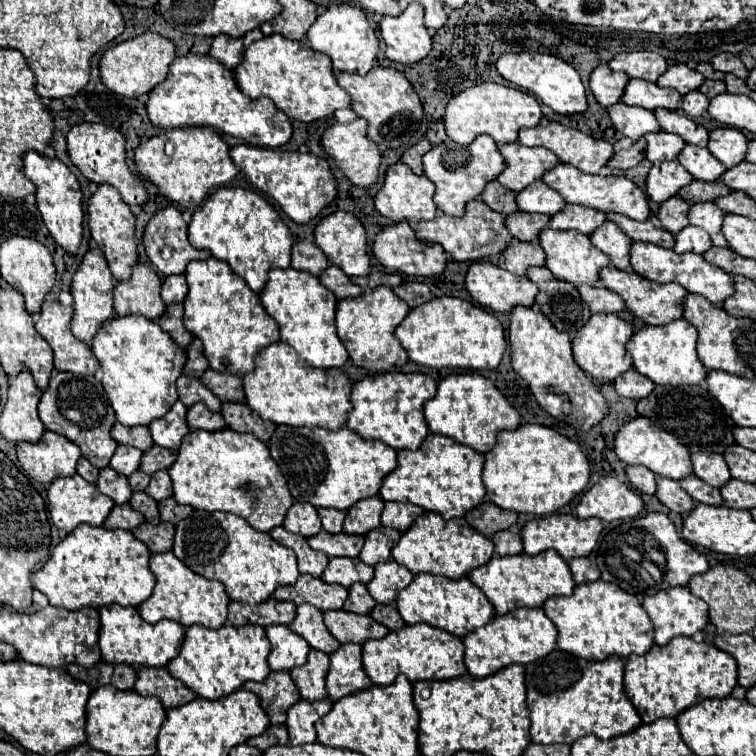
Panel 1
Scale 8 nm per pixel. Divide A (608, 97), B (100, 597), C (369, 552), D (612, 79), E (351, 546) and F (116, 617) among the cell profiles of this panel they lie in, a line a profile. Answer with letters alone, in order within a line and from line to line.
A D
B
C
E
F

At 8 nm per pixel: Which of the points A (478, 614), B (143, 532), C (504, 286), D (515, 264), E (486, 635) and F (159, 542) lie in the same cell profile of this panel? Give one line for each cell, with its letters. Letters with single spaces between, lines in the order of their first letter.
A
B F
C
D
E

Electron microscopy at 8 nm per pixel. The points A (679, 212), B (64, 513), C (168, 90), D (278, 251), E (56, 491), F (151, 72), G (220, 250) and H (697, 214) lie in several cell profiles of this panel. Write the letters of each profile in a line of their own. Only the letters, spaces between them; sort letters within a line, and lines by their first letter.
A
B E
C
D G
F
H

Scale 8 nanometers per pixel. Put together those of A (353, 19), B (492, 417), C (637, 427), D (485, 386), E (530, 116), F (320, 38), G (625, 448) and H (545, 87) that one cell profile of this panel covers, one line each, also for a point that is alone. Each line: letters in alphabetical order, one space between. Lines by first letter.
A F
B D
C G
E
H

